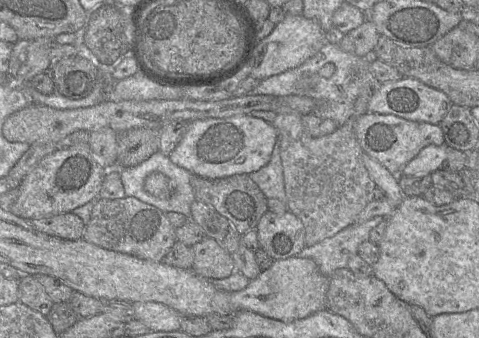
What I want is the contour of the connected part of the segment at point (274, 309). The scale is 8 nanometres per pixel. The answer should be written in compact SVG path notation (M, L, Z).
M291 256L273 260L272 264L250 280L245 288L230 292L230 299L235 310L251 310L280 321L293 321L326 309L328 287L329 277L321 273L314 260Z

